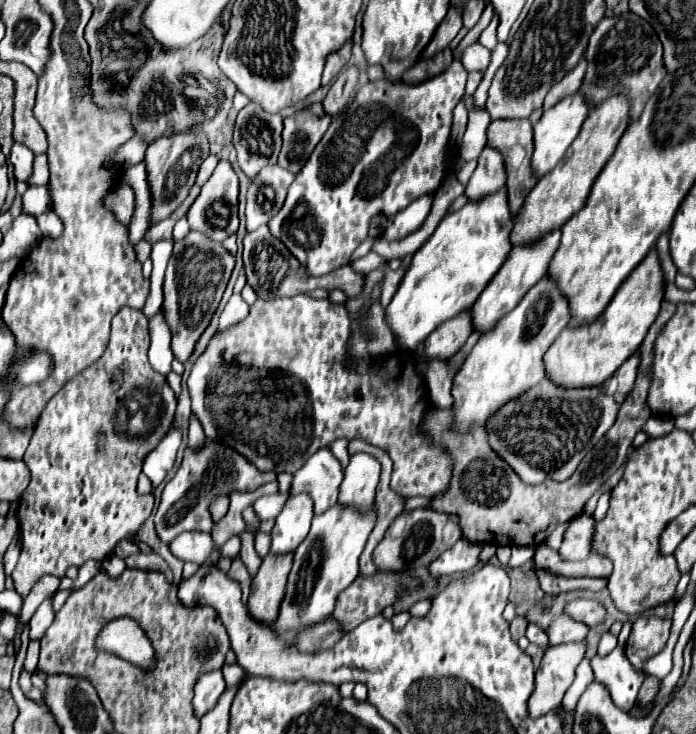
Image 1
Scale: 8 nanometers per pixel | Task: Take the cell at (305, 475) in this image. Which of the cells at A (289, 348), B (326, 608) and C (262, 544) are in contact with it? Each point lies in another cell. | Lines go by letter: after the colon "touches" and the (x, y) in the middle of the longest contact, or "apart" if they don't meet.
A: touches (309, 458)
B: touches (326, 509)
C: apart

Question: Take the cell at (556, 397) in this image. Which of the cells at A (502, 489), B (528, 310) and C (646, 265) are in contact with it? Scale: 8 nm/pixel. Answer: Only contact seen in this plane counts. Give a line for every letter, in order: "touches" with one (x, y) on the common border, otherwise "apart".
A: touches (582, 459)
B: touches (512, 399)
C: touches (594, 385)

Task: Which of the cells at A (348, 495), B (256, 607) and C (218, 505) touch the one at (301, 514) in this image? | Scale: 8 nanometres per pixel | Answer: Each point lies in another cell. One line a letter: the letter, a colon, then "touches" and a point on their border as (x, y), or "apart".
A: apart
B: touches (281, 553)
C: apart

